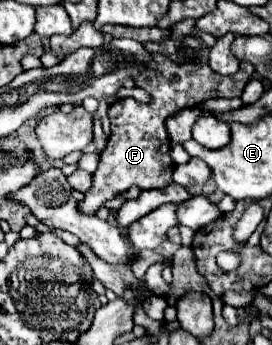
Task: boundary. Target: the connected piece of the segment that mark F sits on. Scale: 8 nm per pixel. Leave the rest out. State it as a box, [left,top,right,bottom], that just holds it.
[78,55,254,215]

